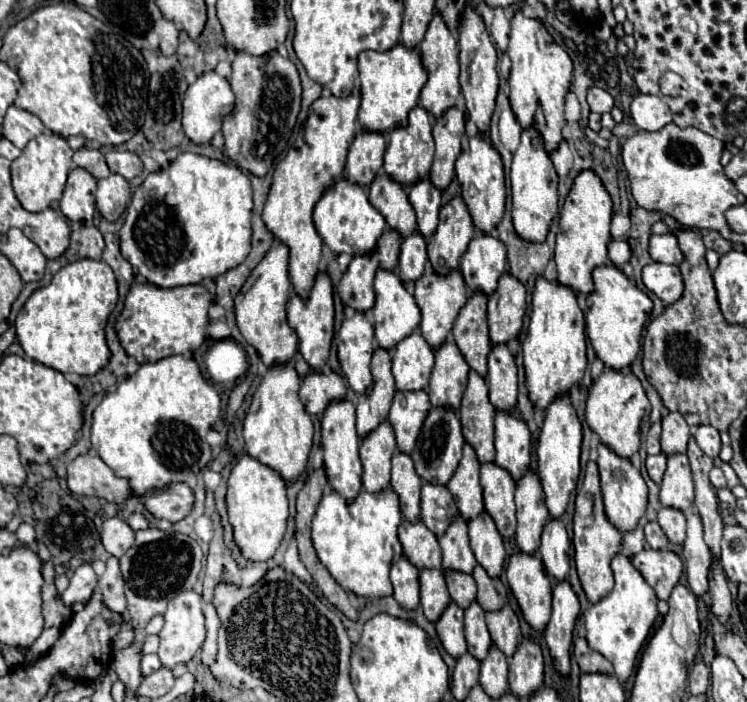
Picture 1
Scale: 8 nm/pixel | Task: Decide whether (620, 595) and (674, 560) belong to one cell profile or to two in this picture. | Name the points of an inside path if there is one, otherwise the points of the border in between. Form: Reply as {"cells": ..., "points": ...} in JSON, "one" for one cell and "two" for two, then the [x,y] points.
{"cells":"two","points":[[631,559],[633,566],[655,591],[658,599]]}

